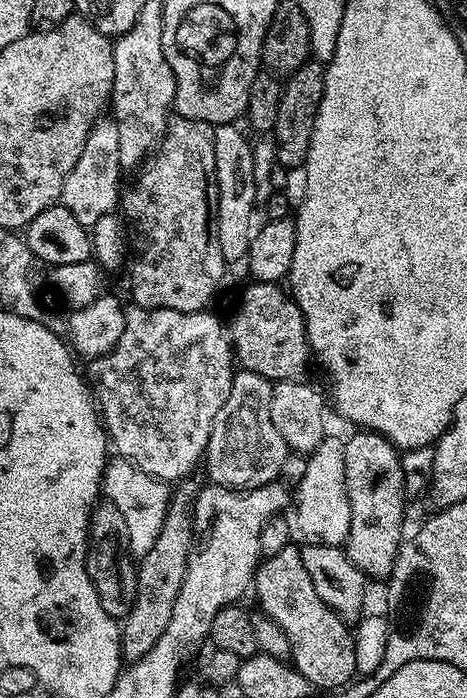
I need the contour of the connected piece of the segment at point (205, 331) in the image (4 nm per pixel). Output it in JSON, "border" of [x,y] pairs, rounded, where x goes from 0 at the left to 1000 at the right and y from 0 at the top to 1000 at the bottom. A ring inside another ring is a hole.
{"border":[[[276,440],[266,450],[261,484],[231,509],[199,514],[195,521],[201,566],[238,640],[296,673],[340,688],[385,691],[405,683],[398,681],[435,660],[458,599],[467,599],[467,587],[497,563],[501,506],[469,456],[454,444],[383,447]]]}

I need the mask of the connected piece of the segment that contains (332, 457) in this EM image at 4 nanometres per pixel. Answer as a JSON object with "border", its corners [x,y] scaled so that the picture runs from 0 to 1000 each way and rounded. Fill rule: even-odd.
{"border":[[[702,622],[696,623],[692,633],[668,649],[662,649],[655,676],[634,695],[630,705],[634,734],[617,739],[627,778],[642,782],[707,784],[730,784],[743,778],[754,732],[749,731],[747,705],[741,702],[739,639],[741,633],[734,626],[728,629]]]}

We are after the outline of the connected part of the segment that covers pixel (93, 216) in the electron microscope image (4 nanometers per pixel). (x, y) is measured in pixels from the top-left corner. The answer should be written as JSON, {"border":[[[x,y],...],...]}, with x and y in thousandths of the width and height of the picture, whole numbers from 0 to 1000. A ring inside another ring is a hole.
{"border":[[[216,169],[193,186],[184,209],[176,209],[176,221],[167,221],[167,232],[158,232],[158,244],[150,244],[133,266],[128,287],[180,327],[195,330],[221,308],[251,297],[261,279],[257,251],[253,181],[240,169]]]}

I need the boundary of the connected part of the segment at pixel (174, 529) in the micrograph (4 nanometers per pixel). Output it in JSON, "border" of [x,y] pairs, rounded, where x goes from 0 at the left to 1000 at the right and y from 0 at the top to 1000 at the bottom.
{"border":[[[394,691],[385,699],[366,706],[355,748],[347,754],[347,765],[338,777],[296,808],[291,821],[291,855],[283,860],[283,871],[261,888],[257,931],[263,944],[289,948],[306,943],[347,914],[355,897],[364,897],[364,880],[373,880],[373,862],[381,857],[381,845],[390,840],[390,828],[403,809],[403,789],[411,787],[415,764],[411,761],[411,722],[420,718],[422,695]]]}

